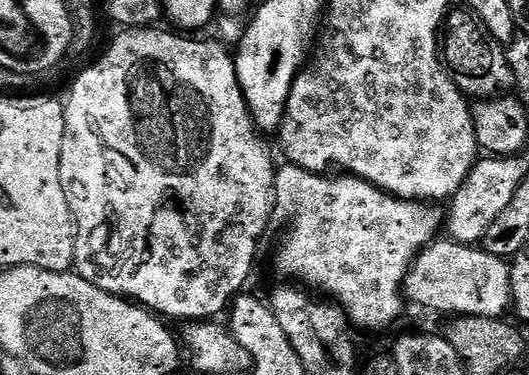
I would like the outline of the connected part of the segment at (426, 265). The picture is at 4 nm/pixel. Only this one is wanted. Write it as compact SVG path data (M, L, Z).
M439 239L414 259L403 293L412 304L414 301L425 309L448 315L502 318L512 304L511 273L512 268L504 258L495 257L484 248Z

